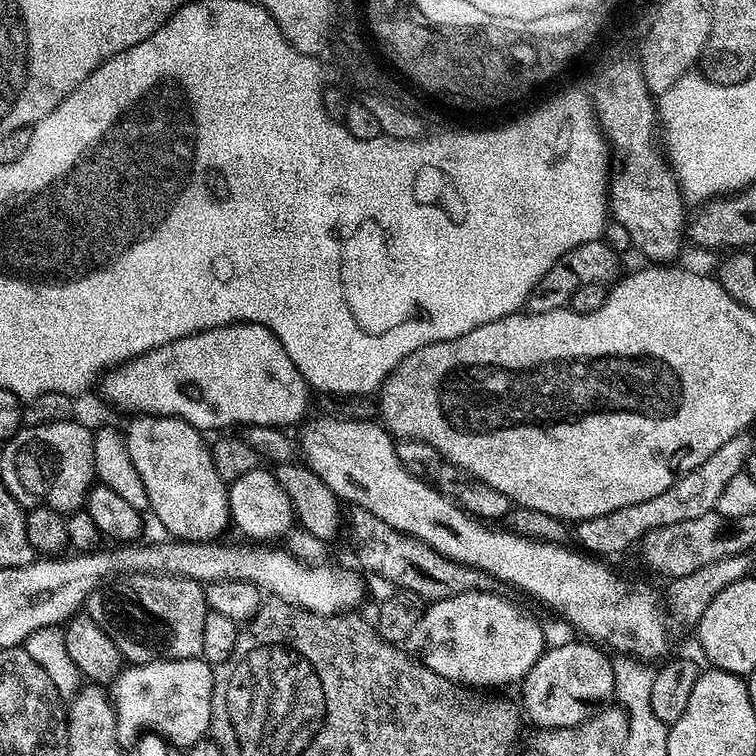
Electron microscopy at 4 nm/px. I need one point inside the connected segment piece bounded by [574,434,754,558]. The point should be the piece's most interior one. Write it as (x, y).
(696, 493)

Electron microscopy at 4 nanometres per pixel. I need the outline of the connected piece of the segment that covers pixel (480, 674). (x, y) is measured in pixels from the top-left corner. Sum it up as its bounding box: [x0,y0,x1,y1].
[410,590,546,688]

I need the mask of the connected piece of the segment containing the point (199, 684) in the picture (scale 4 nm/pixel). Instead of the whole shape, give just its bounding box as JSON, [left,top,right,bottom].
[110,658,214,750]

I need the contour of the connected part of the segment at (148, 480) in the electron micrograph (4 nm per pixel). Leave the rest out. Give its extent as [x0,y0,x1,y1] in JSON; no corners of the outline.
[124,415,229,542]

